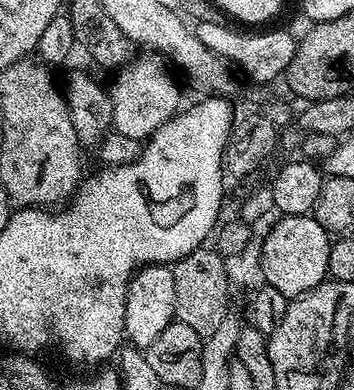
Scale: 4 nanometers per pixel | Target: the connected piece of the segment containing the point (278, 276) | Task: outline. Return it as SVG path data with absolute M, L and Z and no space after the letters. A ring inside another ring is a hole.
M311 214L286 215L277 218L277 220L277 223L269 229L268 236L263 236L260 249L259 274L264 275L263 282L269 287L278 289L278 293L289 297L301 295L310 289L314 289L318 284L329 278L328 262L330 261L330 249L333 240L330 238L330 232L322 229L322 225L318 225L318 221L313 219Z

